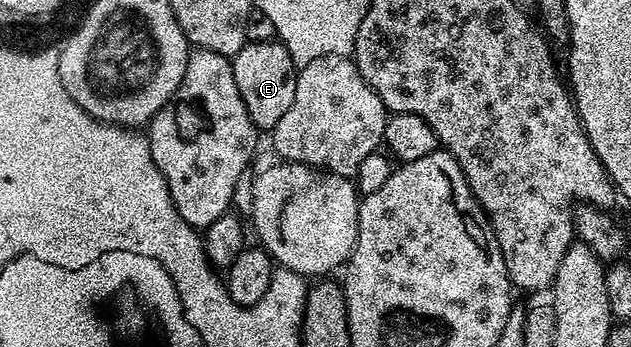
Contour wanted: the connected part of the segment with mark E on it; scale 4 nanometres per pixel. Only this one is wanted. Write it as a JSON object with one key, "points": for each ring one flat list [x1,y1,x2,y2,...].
{"points":[[278,40,248,42,241,52,233,55,231,67,233,80,237,80,237,92,241,92,241,100,245,100,245,108,255,127,264,132,274,130,277,120,289,112,289,104,293,104,293,92,297,92,297,67,287,47]]}

